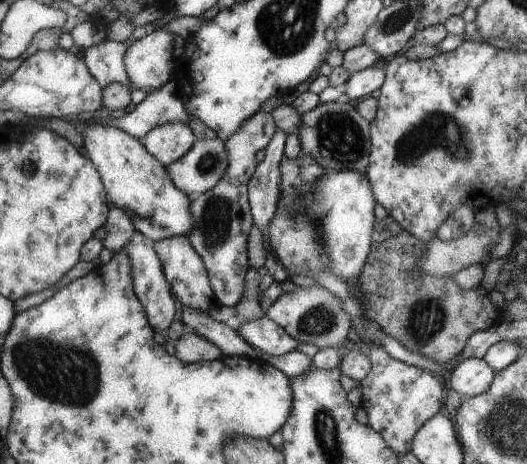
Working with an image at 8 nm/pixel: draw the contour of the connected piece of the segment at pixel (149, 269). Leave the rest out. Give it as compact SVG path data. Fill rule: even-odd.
M137 237L126 243L121 250L126 251L128 255L131 264L132 290L144 309L148 324L154 331L164 332L172 320L178 317L179 305L171 293L169 284L165 281L156 253L149 242Z

